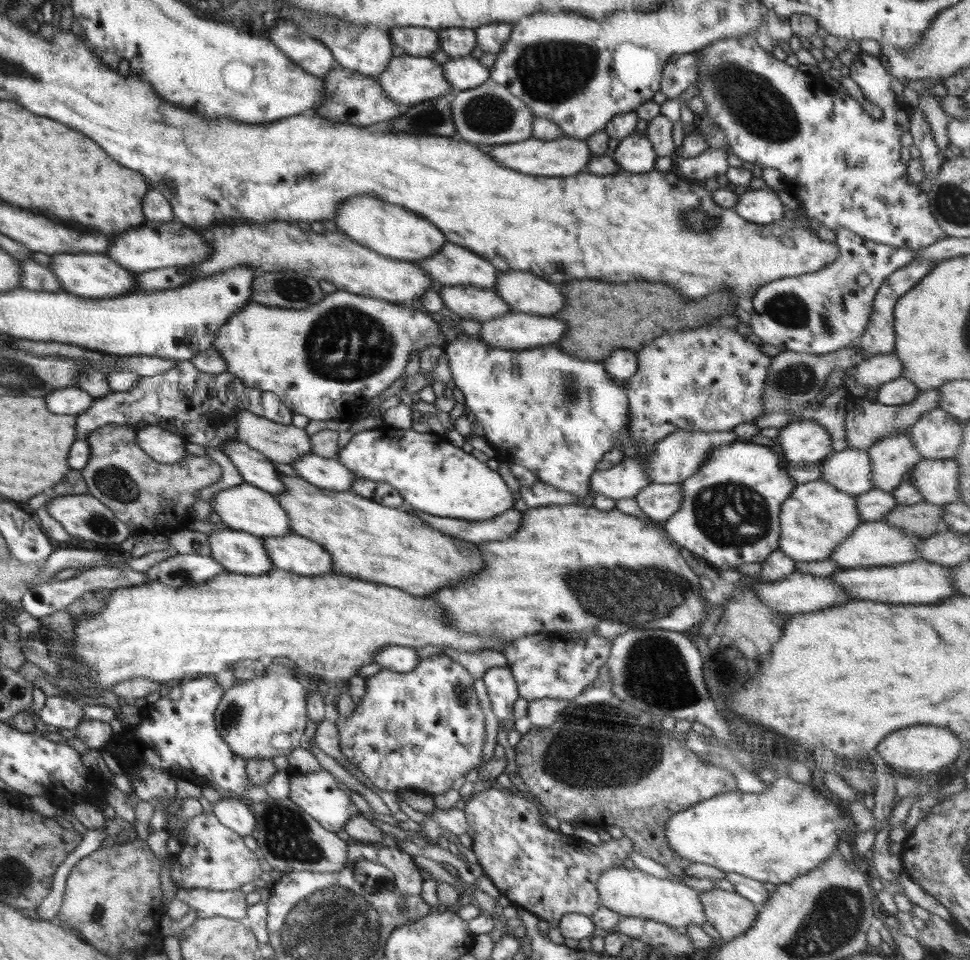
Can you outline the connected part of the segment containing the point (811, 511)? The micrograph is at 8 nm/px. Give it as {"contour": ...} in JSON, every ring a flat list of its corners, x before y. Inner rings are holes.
{"contour":[[821,478,796,484,791,495,782,503,779,514,778,548,797,562,816,562,829,559,836,546,859,526,855,495,834,488]]}

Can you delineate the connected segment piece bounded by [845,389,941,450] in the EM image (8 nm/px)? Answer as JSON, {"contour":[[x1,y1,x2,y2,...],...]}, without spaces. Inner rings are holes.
{"contour":[[937,389,921,392,912,402,905,405,886,406,882,403,870,401,865,396,848,400,845,417,845,441,848,447,867,450,877,440,888,436,890,432,898,432,900,428,909,428,920,418,924,412,940,408,941,394]]}

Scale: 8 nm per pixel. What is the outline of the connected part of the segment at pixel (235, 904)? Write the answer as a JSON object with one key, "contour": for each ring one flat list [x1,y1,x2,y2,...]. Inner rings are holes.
{"contour":[[178,889,175,896,188,909,195,910,198,919,222,916,245,923,248,904,246,894,239,889]]}

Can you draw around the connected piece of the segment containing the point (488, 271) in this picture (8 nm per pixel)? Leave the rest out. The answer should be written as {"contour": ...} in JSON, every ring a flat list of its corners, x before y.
{"contour":[[445,244,434,255,414,263,442,287,472,285,490,289,500,275,487,260,456,244]]}

